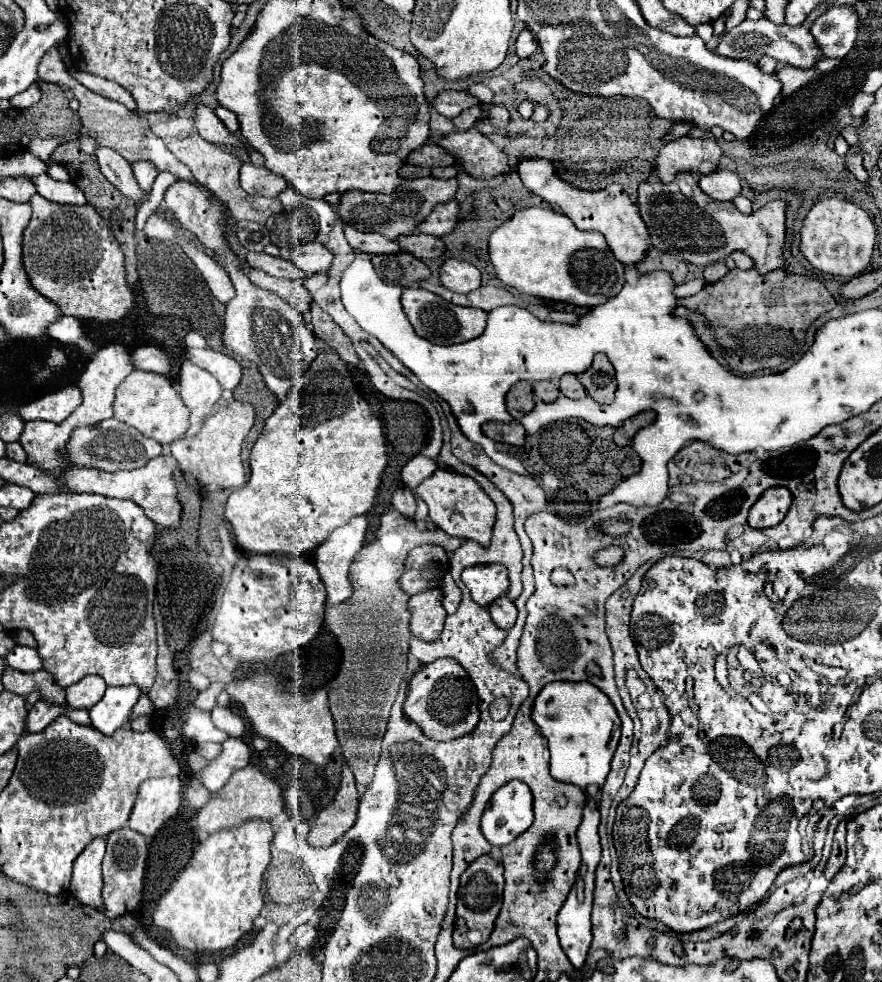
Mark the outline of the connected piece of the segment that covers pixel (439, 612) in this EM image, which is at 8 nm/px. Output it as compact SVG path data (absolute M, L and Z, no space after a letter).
M432 589L412 595L408 601L410 633L422 641L434 641L442 633L446 611L440 593L440 589Z

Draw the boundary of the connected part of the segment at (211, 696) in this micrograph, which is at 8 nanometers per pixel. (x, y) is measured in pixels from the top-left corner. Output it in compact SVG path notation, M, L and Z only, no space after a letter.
M210 683L208 689L204 689L204 691L198 693L194 705L200 707L200 709L204 709L204 711L210 711L210 709L214 707L214 703L216 703L216 697L218 697L224 689L226 689L224 683Z

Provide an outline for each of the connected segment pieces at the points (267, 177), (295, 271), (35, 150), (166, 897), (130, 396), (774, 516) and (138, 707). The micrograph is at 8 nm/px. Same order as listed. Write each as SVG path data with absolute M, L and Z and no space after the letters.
M246 161L240 167L240 185L250 195L276 197L278 193L282 193L286 189L288 181L280 175L274 175L266 167L256 167L250 161Z
M248 253L248 263L252 267L258 267L262 271L266 271L272 277L282 277L282 279L298 279L302 281L306 277L306 273L302 269L298 269L292 261L282 259L282 257L272 257L268 253Z
M34 139L32 145L28 145L28 151L34 157L40 157L42 161L48 161L48 157L52 155L52 151L60 145L58 139Z
M244 821L236 829L220 829L200 843L196 855L188 861L180 877L172 887L160 897L154 911L154 923L168 929L174 943L190 951L220 951L234 945L244 933L252 929L252 921L260 915L264 907L264 897L260 891L262 875L270 865L270 843L274 839L274 827L270 821Z
M136 369L116 389L114 417L138 429L142 435L156 439L160 445L170 445L172 441L180 439L188 429L188 409L182 403L176 387L172 387L172 383L162 375Z
M770 487L762 493L762 497L752 505L748 515L748 525L756 529L778 525L792 503L792 493L786 487Z
M140 695L138 697L138 701L136 701L136 705L132 707L132 713L130 713L130 717L128 717L128 725L126 727L130 727L130 723L134 721L134 719L138 719L138 717L144 717L144 715L152 715L154 713L154 705L152 705L152 701L150 701L150 697L148 695Z

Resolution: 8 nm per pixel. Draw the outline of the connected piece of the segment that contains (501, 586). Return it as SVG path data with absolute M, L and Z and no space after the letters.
M500 563L472 565L464 569L462 581L470 589L472 599L482 607L488 607L496 597L508 591L508 573Z

